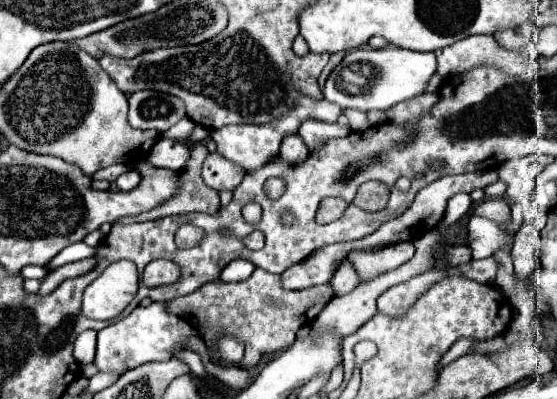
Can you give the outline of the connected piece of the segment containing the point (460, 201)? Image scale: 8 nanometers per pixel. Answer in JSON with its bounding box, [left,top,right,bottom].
[438,193,473,227]

